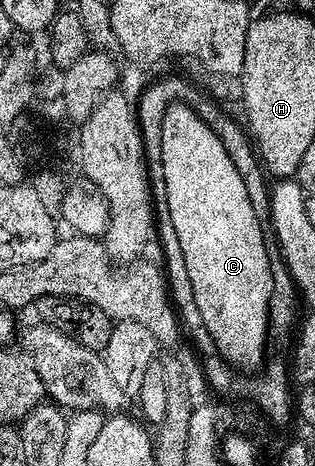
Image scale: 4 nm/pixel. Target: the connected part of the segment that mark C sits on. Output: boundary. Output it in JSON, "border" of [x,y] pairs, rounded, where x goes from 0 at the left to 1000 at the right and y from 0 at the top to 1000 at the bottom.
{"border":[[[571,217],[540,221],[517,242],[511,285],[530,448],[543,457],[543,483],[556,483],[556,509],[568,509],[568,534],[581,534],[594,594],[606,594],[606,618],[635,678],[689,745],[689,762],[743,790],[768,788],[768,798],[813,798],[848,770],[867,588],[848,560],[848,526],[835,526],[829,476],[822,466],[810,466],[797,423],[784,423],[784,397],[771,397],[771,380],[759,380],[746,345],[721,337],[721,320],[708,320],[702,296],[638,258],[616,230]]]}

